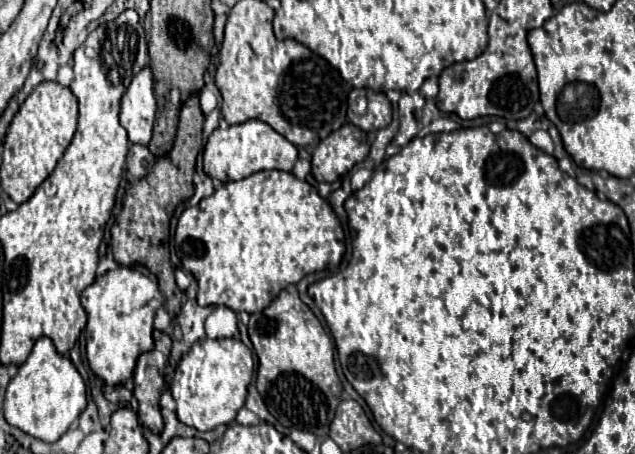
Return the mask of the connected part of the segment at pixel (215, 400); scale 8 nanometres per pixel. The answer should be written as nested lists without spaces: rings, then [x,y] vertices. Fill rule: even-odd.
[[[203,338],[195,342],[175,368],[171,393],[177,402],[177,418],[197,428],[199,432],[213,430],[219,424],[235,420],[239,408],[245,404],[247,386],[255,373],[254,355],[241,340]]]

